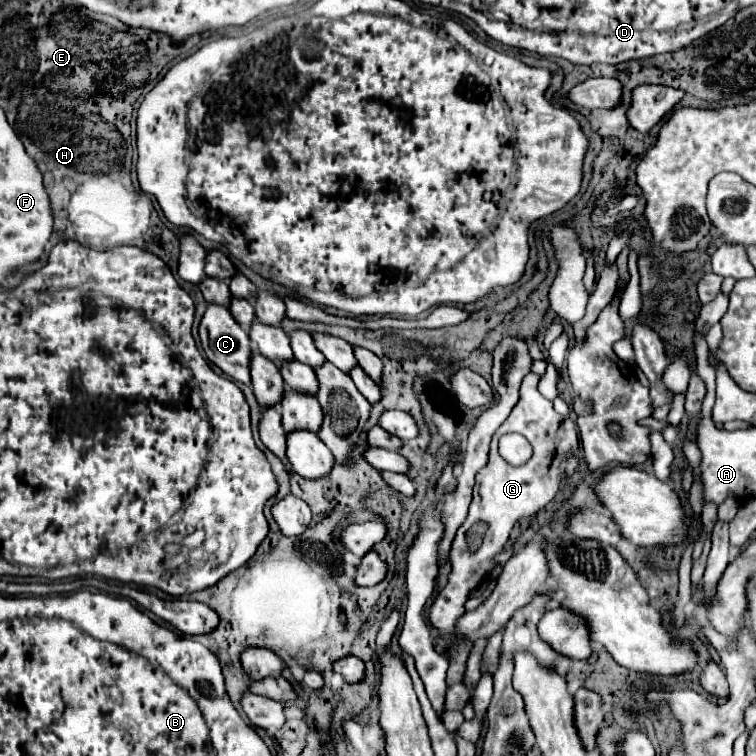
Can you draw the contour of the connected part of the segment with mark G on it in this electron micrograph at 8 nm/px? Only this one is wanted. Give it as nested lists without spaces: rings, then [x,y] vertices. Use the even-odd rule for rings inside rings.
[[[533,372],[525,376],[521,383],[519,402],[511,410],[511,416],[503,422],[503,426],[499,426],[499,430],[493,434],[489,460],[483,466],[483,470],[479,470],[479,474],[475,476],[473,502],[469,506],[469,514],[465,522],[459,526],[451,546],[453,570],[449,574],[449,584],[437,596],[429,612],[429,622],[439,632],[453,634],[455,620],[465,612],[463,604],[467,600],[467,594],[479,584],[483,584],[485,576],[489,576],[491,560],[503,550],[513,524],[527,514],[537,514],[549,500],[553,500],[561,486],[561,480],[565,478],[561,462],[567,456],[579,456],[579,432],[575,420],[571,420],[569,414],[565,418],[559,418],[561,414],[553,410],[553,402],[545,400],[537,390],[539,380],[541,376]],[[507,432],[523,434],[533,446],[533,456],[527,464],[511,466],[499,456],[497,442]]]

